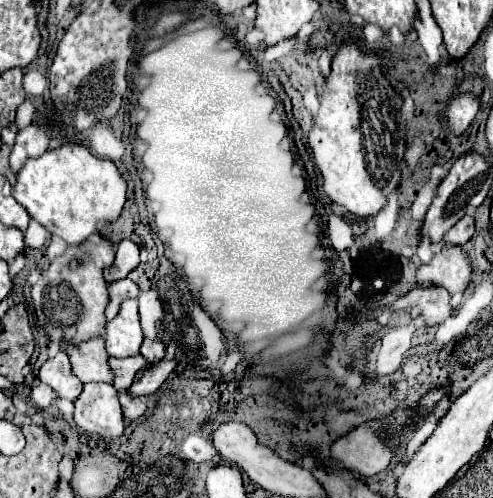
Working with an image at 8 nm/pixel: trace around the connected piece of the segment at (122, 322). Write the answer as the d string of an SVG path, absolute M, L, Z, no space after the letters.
M124 300L120 304L118 316L106 324L106 352L116 358L126 358L140 352L140 342L144 340L138 316L138 302Z

